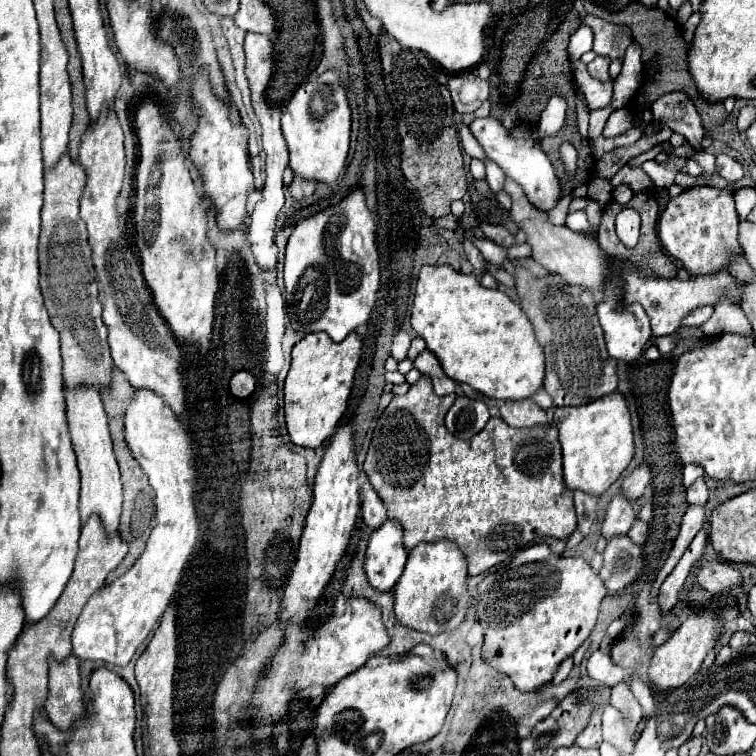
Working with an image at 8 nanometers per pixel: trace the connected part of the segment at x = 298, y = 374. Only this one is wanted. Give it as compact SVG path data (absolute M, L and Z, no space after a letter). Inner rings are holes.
M313 332L301 338L291 354L291 368L285 378L285 420L289 438L297 446L319 448L337 428L347 410L355 370L361 360L361 336L351 332L341 344L329 340L325 332Z

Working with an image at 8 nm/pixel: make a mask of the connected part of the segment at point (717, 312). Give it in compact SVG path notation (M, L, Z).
M721 296L715 304L713 304L713 316L701 326L701 330L707 334L707 336L721 336L725 332L731 332L731 334L741 334L741 336L747 336L753 340L755 344L755 334L753 334L753 328L751 328L751 322L747 320L745 312L733 302L729 300L727 296Z

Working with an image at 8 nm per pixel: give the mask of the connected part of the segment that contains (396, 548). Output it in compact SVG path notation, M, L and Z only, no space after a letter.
M385 520L371 532L365 552L365 574L379 592L393 590L407 560L403 546L403 528L397 520Z

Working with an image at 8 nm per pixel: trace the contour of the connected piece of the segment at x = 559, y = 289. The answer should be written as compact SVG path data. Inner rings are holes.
M523 266L515 268L515 290L523 312L535 326L537 340L545 348L545 390L557 406L583 406L617 390L617 360L607 354L597 306L591 294L565 284L565 280L557 274L537 278Z

